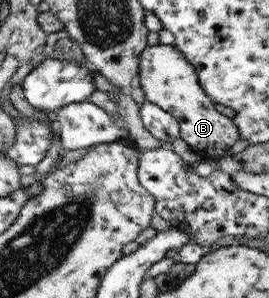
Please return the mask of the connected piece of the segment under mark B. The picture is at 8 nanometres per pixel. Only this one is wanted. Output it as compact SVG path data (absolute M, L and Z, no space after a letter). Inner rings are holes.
M160 43L154 46L147 45L140 54L137 76L140 79L140 87L146 95L145 100L163 108L178 120L180 138L194 151L206 156L216 150L229 150L236 140L241 139L234 120L218 112L215 103L200 87L196 72L174 45Z

